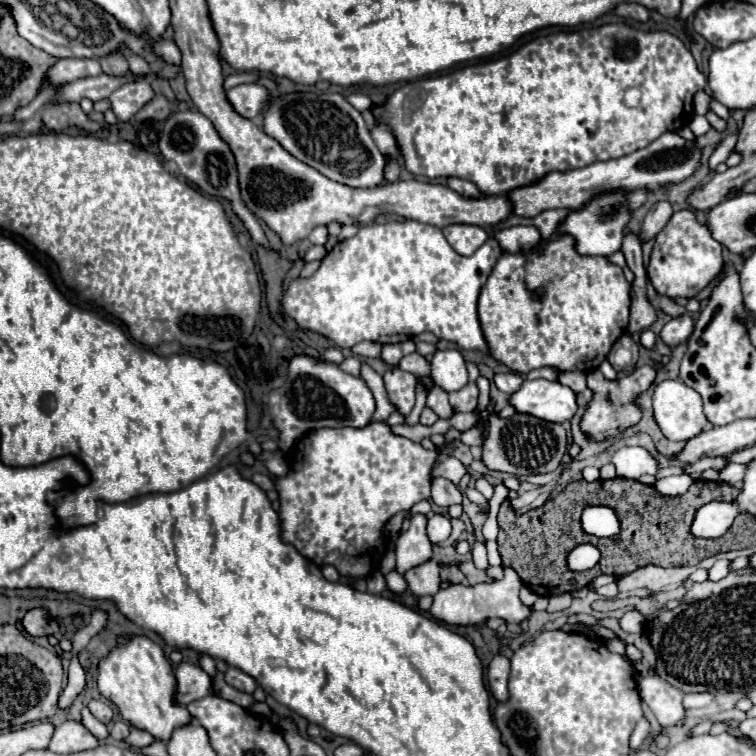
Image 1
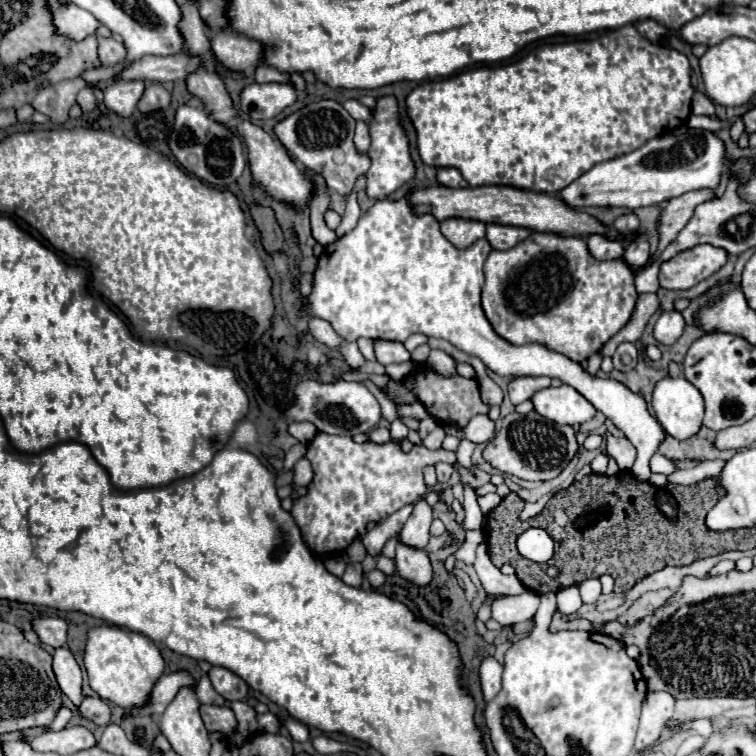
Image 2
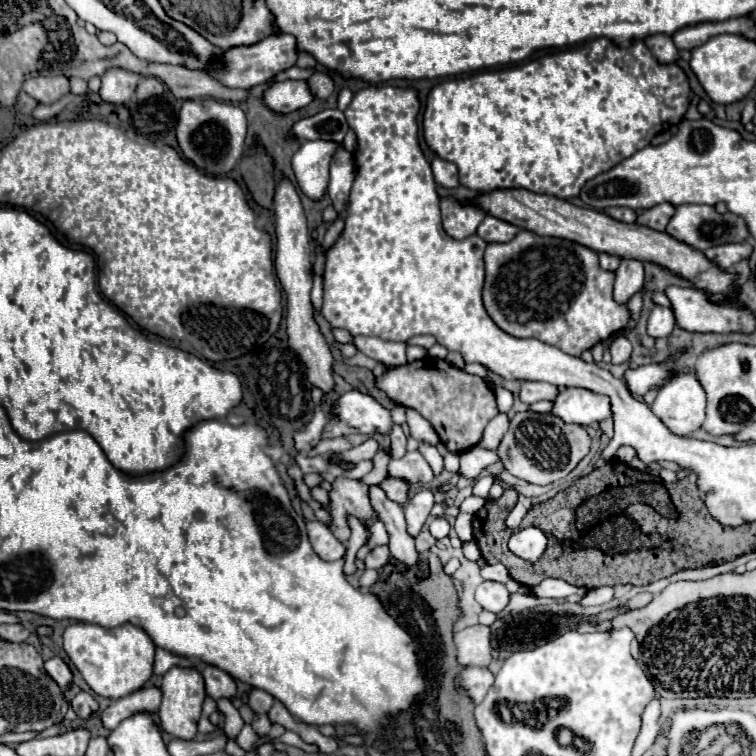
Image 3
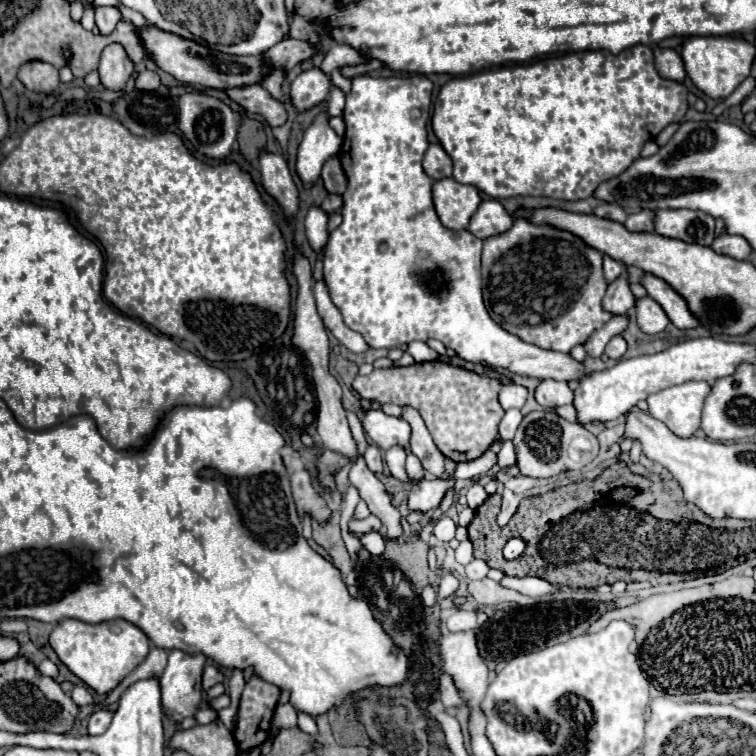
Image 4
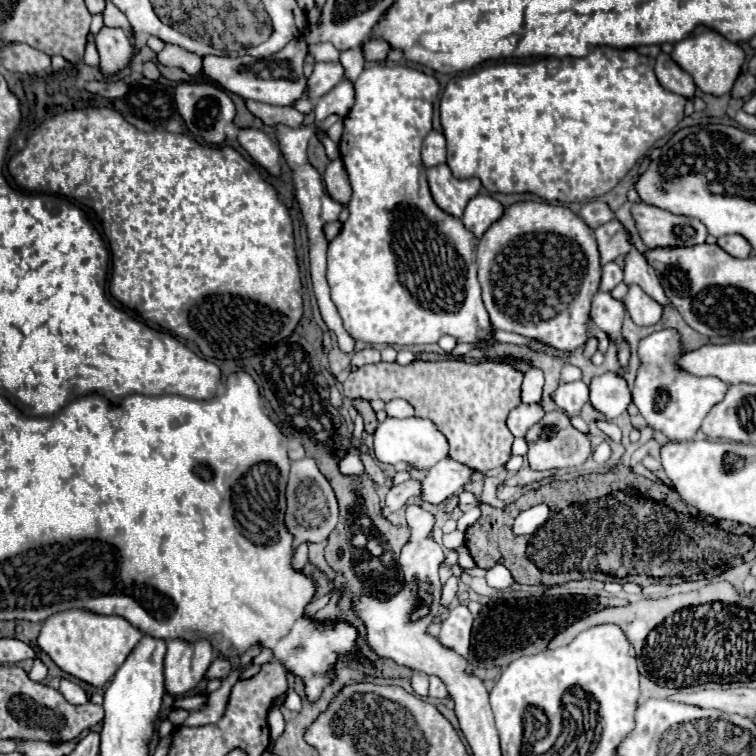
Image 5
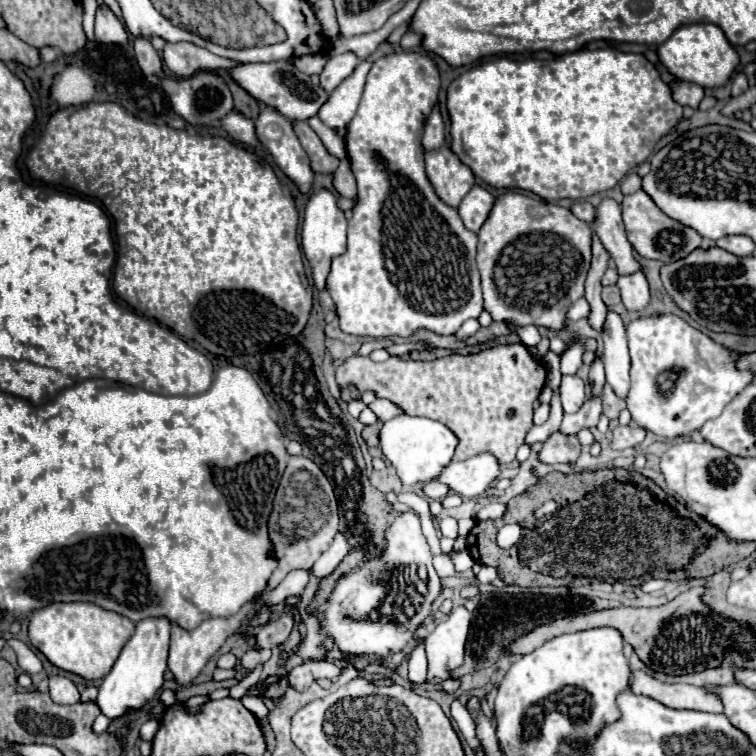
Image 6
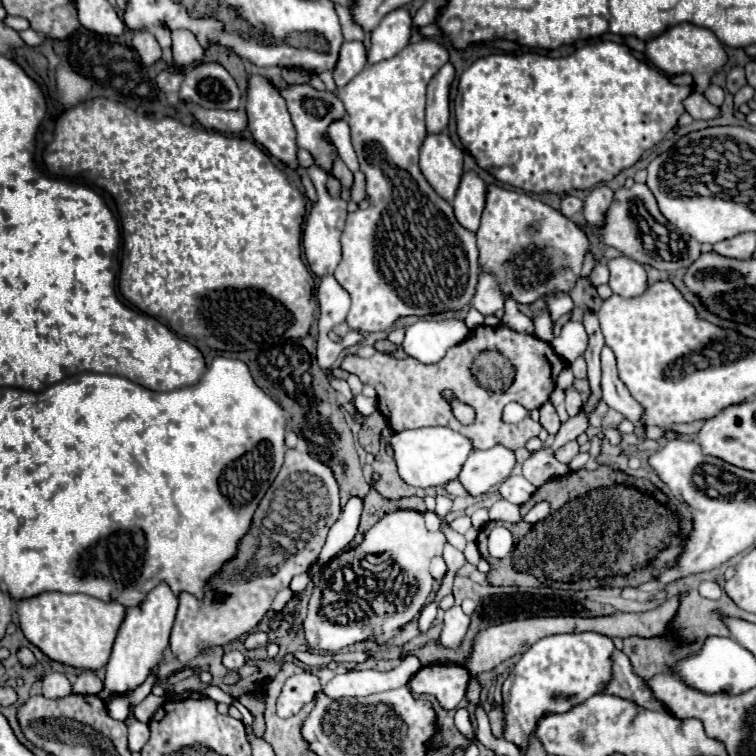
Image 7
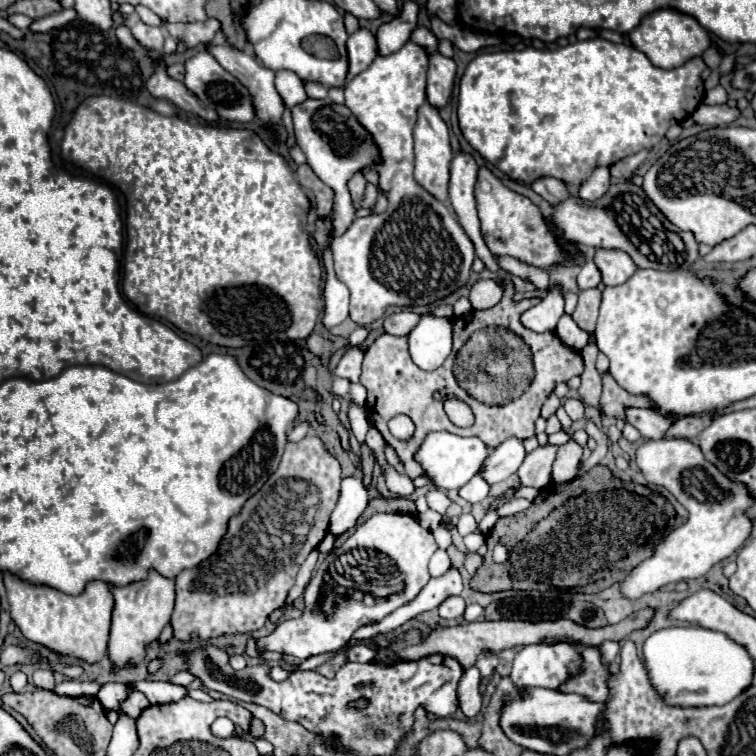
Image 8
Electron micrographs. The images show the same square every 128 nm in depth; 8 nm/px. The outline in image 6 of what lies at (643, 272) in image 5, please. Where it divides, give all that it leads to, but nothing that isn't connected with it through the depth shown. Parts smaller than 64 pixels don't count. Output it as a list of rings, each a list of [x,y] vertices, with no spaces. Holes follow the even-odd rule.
[[[606,198],[596,208],[596,222],[594,230],[600,236],[604,248],[608,248],[612,260],[616,262],[616,268],[622,276],[644,272],[644,266],[636,260],[634,248],[626,236],[624,222],[622,222],[622,208],[618,202]]]

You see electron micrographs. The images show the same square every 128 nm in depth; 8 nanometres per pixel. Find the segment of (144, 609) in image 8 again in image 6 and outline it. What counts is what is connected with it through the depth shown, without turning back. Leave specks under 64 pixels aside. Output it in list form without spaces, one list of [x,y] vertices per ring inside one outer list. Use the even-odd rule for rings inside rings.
[[[148,618],[136,624],[134,636],[122,648],[120,658],[112,666],[110,674],[98,688],[98,700],[102,714],[112,720],[128,720],[134,712],[140,712],[164,686],[166,660],[168,660],[170,622],[164,618]]]

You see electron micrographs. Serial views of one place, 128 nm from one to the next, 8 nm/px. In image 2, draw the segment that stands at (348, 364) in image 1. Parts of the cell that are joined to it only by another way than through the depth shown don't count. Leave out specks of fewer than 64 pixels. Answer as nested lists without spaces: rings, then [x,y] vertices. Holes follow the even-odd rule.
[[[364,380],[364,384],[366,384],[366,388],[378,398],[378,402],[380,402],[380,406],[382,406],[382,414],[384,414],[384,418],[388,420],[388,422],[392,422],[394,418],[398,418],[398,414],[396,414],[396,406],[394,406],[394,402],[390,402],[388,398],[386,398],[386,394],[372,382],[372,380]]]

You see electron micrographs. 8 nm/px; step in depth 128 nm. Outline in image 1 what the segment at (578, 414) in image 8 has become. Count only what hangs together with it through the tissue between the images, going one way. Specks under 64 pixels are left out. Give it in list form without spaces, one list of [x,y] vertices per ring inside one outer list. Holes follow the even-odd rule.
[[[514,372],[496,374],[496,376],[494,376],[494,384],[498,386],[498,390],[502,390],[502,392],[506,392],[506,394],[512,394],[512,392],[516,392],[516,388],[520,388],[522,376],[518,376],[518,374],[514,374]]]

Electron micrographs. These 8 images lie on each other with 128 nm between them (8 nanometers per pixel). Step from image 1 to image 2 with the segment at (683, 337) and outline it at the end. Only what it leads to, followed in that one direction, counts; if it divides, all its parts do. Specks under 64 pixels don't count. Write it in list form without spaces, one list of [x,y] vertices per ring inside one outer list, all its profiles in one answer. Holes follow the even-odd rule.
[[[662,312],[662,316],[658,318],[656,326],[654,326],[654,338],[660,342],[660,344],[674,344],[682,332],[686,328],[686,320],[680,312]]]

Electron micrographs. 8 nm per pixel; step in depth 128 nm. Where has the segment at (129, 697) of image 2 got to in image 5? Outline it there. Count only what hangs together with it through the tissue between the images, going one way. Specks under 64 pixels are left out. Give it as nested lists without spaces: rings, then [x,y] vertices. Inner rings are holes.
[[[66,610],[52,614],[40,630],[38,646],[56,662],[64,672],[102,688],[112,680],[116,668],[124,664],[132,648],[142,640],[142,632],[122,616],[98,616],[88,610]]]

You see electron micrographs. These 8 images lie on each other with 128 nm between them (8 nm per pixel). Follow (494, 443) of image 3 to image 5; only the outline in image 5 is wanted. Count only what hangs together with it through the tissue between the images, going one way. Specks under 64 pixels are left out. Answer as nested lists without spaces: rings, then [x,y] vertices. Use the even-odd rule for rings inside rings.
[[[520,404],[518,408],[514,408],[508,414],[508,430],[518,438],[524,436],[524,432],[536,424],[536,420],[540,420],[540,416],[544,416],[544,410],[538,404]]]

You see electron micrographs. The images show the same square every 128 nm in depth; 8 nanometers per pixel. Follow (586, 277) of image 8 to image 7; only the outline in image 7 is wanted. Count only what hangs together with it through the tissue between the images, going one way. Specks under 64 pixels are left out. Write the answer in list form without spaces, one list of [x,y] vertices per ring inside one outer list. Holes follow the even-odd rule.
[[[596,264],[596,268],[592,270],[592,276],[590,276],[590,280],[592,280],[592,284],[594,286],[600,286],[600,284],[608,284],[608,278],[610,278],[610,272],[608,272],[608,268],[604,266],[604,264]]]

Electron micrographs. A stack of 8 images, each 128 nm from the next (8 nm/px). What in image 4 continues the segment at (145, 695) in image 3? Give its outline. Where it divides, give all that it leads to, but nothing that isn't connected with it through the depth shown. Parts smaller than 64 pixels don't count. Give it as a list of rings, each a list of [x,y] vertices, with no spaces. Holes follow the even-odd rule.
[[[108,708],[96,710],[96,712],[90,716],[88,732],[90,732],[90,734],[102,734],[102,732],[106,732],[106,728],[108,728],[110,722],[112,722],[114,712],[116,712],[116,710],[108,710]]]

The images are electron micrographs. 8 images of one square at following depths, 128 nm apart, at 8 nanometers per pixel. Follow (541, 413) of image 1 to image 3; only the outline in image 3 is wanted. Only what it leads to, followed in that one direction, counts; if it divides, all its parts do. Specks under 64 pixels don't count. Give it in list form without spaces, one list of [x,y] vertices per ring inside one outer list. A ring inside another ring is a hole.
[[[566,388],[558,392],[558,396],[552,400],[550,414],[562,418],[566,424],[580,426],[596,426],[604,418],[612,416],[608,398],[584,388]]]

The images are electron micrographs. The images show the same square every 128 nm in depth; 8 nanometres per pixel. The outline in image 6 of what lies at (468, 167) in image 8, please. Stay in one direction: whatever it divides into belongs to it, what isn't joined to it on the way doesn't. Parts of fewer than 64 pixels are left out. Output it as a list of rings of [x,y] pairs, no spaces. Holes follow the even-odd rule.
[[[476,184],[460,202],[458,214],[468,230],[480,230],[488,214],[492,212],[492,206],[494,206],[494,196]],[[510,326],[510,328],[520,336],[520,340],[526,346],[538,346],[540,340],[542,340],[542,336],[538,334],[538,328],[534,328],[534,326],[526,326],[526,328],[514,328],[514,326]]]

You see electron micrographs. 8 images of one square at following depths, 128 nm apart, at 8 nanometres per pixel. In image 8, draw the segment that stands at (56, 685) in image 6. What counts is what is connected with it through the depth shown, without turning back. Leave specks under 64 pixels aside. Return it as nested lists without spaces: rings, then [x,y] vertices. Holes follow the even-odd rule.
[[[36,670],[32,678],[34,678],[34,684],[42,690],[54,690],[56,688],[56,680],[54,680],[52,670]]]

